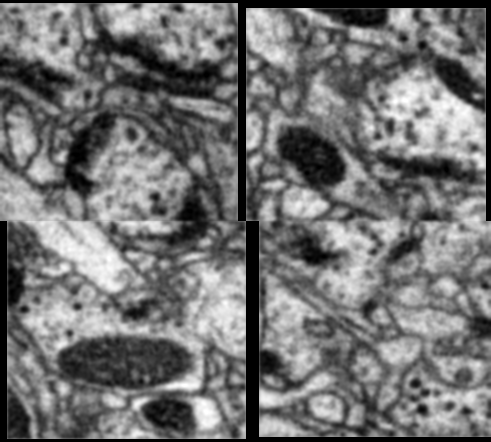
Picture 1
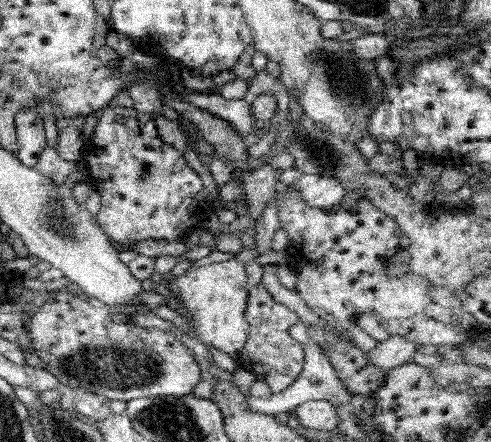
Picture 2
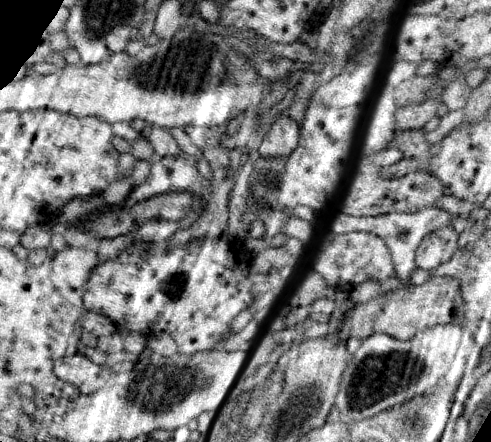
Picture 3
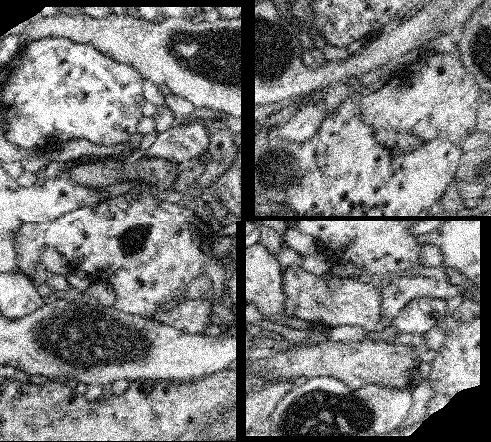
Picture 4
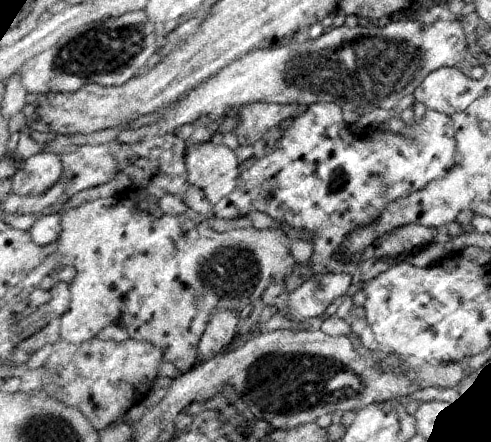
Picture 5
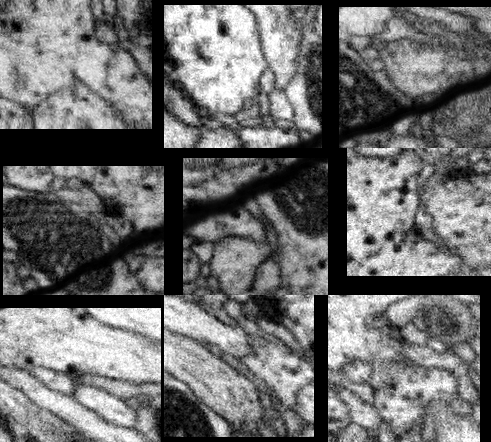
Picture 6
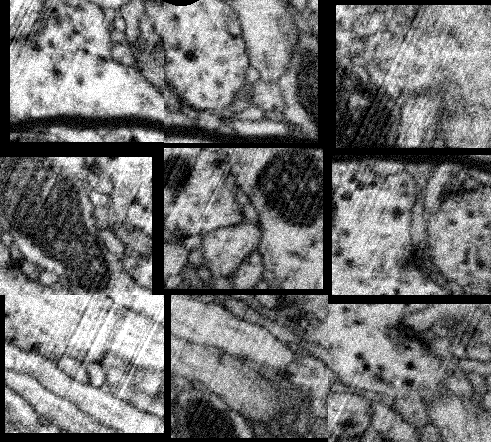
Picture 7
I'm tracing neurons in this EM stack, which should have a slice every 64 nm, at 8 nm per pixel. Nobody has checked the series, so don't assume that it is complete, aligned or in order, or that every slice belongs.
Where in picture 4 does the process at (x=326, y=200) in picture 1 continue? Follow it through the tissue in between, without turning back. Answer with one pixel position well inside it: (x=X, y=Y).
(x=300, y=128)

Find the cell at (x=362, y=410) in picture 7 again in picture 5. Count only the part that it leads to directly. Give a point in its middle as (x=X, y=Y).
(x=37, y=174)

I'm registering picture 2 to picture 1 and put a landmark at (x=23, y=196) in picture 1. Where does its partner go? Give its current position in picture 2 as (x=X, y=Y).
(x=31, y=194)

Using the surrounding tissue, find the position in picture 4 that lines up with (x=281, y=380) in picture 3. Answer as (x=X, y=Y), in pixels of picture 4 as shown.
(x=221, y=387)

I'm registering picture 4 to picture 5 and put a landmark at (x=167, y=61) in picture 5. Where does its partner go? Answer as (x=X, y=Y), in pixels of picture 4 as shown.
(x=271, y=389)

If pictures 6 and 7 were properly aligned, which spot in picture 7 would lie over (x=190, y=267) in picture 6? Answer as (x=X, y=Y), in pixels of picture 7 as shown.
(x=176, y=260)

